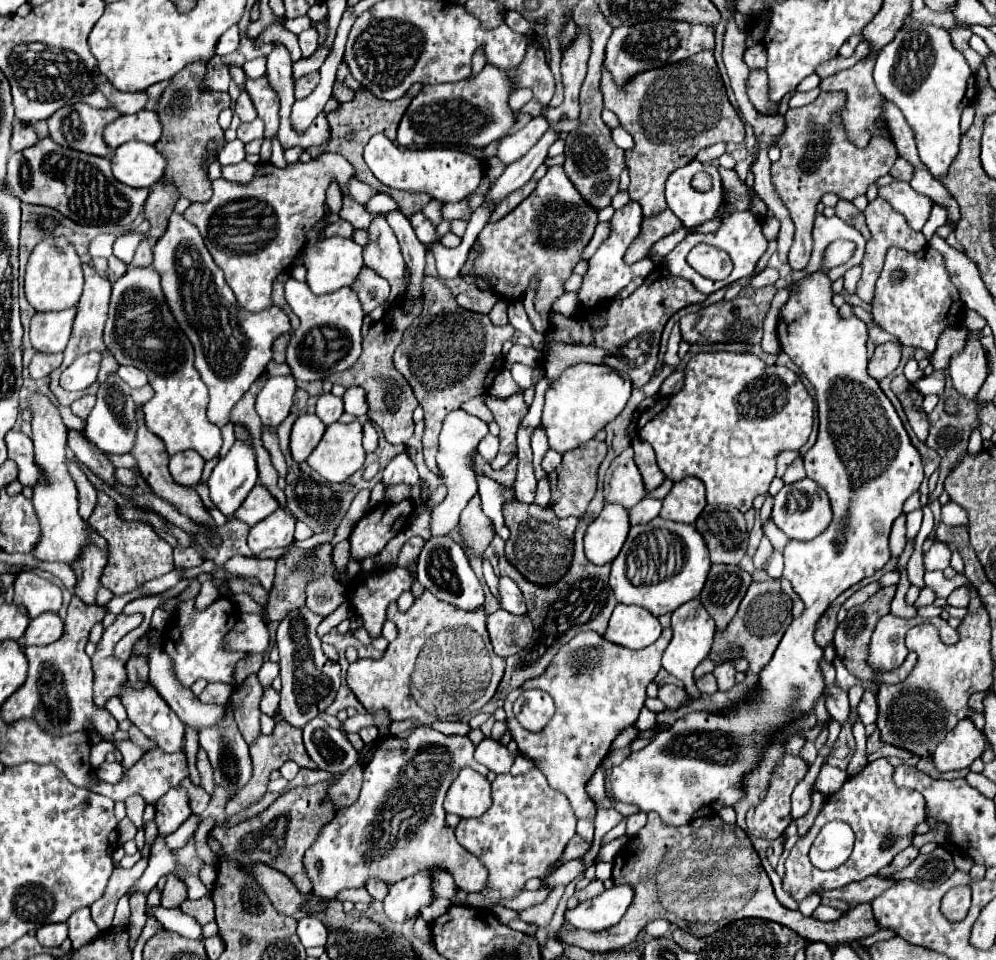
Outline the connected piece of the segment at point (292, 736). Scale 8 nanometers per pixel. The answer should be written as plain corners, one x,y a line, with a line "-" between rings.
279,713
275,715
275,721
277,721
277,725
275,725
273,735
269,735
269,737
267,737
267,735
261,735
261,737
257,739
257,743
251,745
253,775
251,775
247,787
241,789
239,795
235,795
235,797
229,801
229,805
227,805
227,813
229,813
229,815
231,815
231,813
237,813
237,811
241,811
241,809
247,809
251,803
259,801
259,799
263,797
263,793
267,791
267,783
269,783
269,775
271,775
271,771
279,769
281,763
285,763
285,761
295,761
299,767
317,769
317,765
309,759
309,755
307,755
307,751
305,751
305,747
303,747
301,731
297,731
297,729
291,727
291,725
287,725
287,723
281,719

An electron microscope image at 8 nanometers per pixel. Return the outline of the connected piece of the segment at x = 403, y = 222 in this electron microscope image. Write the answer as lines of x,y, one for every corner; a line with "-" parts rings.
389,211
385,215
387,223
395,231
403,257
407,261
407,269
411,273
411,281
407,287
407,301
423,299
423,277
425,277
425,247
417,239
409,219
401,211

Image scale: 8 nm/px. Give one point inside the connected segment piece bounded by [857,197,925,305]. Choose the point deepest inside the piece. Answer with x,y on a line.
888,229

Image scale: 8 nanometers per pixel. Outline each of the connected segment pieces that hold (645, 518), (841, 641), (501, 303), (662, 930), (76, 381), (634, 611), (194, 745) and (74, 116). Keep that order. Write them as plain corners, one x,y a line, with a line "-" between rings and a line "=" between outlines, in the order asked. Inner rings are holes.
645,497
641,499
633,509
629,509
629,519
631,525
639,525
639,523
649,523
651,519
655,519
661,511
661,501
659,499
651,499
=
895,585
891,587
883,587
879,593
875,593
871,599
867,599
863,605
859,607
853,607
847,611
847,617
845,621
839,623
837,631
835,631
835,653
839,655
839,659
845,663
845,667
861,681
869,681
869,683
875,683
875,681
883,681
883,683
899,683
905,675
911,673
911,667
915,665
917,661
917,655
915,653
909,653
909,661
905,661
899,669
893,669
893,671
881,671
881,673
875,673
869,663
867,663
867,657
869,657
869,639
875,631
875,625
877,621
881,619
881,615
887,615
889,613
889,605
893,601
893,595
895,595
=
499,299
493,306
488,316
490,317
492,323
496,326
504,326
508,324
507,316
508,303
504,299
=
659,919
659,921
653,921
653,923
647,923
643,933
647,937
665,937
669,933
669,923
665,919
=
93,351
87,355
81,355
73,361
73,365
69,365
63,373
61,373
61,387
67,391
83,391
89,385
95,383
97,373
99,373
99,365
101,365
103,353
101,351
=
617,605
609,627
605,631
605,639
615,645
627,649
645,649
661,635
661,623
649,611
637,605
=
185,726
184,753
187,758
191,781
195,785
200,785
200,775
195,766
198,748
198,732
189,726
=
77,103
61,107
61,111
55,111
47,123
51,139
55,143
81,153
111,159
115,151
103,143
103,129
117,117
121,117
119,111
93,109
85,103

